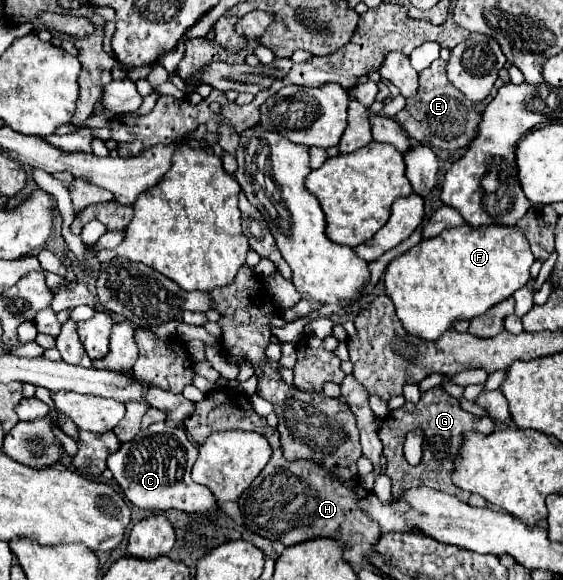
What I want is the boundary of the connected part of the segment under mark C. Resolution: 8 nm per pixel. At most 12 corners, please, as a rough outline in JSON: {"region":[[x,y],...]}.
{"region":[[154,423],[108,457],[146,511],[216,513],[192,481],[198,447]]}

